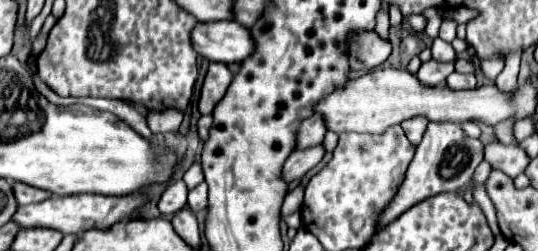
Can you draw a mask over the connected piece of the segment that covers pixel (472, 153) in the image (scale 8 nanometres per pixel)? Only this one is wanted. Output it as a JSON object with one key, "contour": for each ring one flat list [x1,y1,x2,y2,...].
{"contour":[[430,122,428,130,424,132,422,142,416,148,416,156,408,166,402,188,396,192,394,200,390,200,390,204,386,206,386,212,382,212,382,216,378,216,378,232,382,228,386,228,386,224,394,222,396,216,410,210,414,204,418,204,430,196,436,196,442,192,454,192,454,190,460,190,462,186,466,186,470,182,476,166,482,160,484,160,484,144,480,140,468,138,462,132,460,124]]}

